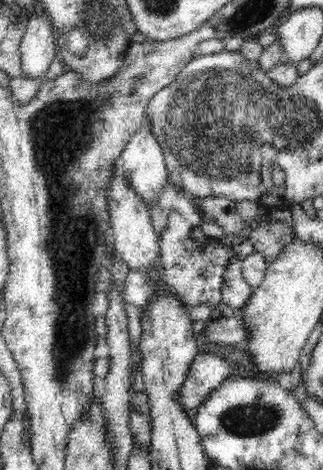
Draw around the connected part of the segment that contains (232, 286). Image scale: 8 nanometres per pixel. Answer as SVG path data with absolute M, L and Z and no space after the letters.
M233 256L228 261L222 277L222 302L229 305L233 311L239 311L244 303L247 303L253 290L242 276L241 260Z

